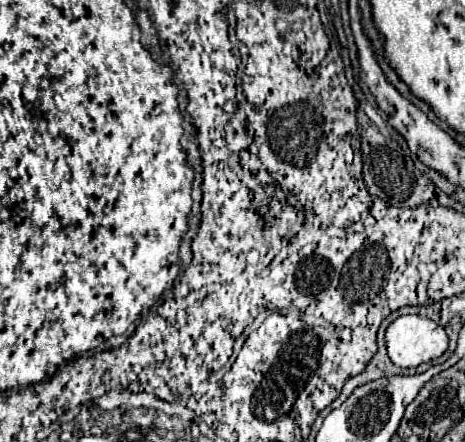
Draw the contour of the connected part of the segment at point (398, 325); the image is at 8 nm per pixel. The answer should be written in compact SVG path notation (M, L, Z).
M402 315L386 329L388 357L398 367L418 367L448 349L444 327L420 315Z

